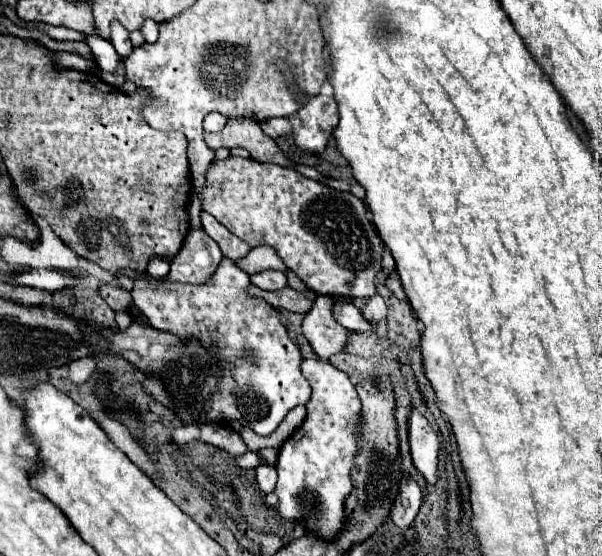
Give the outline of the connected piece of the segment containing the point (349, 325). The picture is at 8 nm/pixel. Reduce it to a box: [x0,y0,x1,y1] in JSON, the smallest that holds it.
[333,304,375,332]

